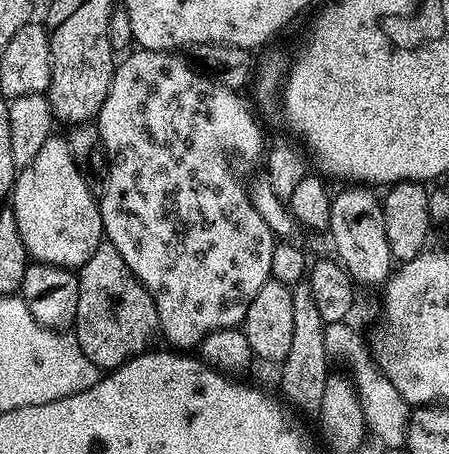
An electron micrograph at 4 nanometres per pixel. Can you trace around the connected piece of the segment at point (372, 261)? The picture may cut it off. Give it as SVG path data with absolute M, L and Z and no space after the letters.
M353 184L353 189L344 189L338 192L332 199L332 210L330 211L330 223L327 232L332 233L332 245L336 248L335 256L348 270L349 274L357 282L362 281L366 285L383 286L394 272L394 258L390 251L390 243L386 243L386 223L384 222L384 207L379 196L371 193L371 188L363 184Z

